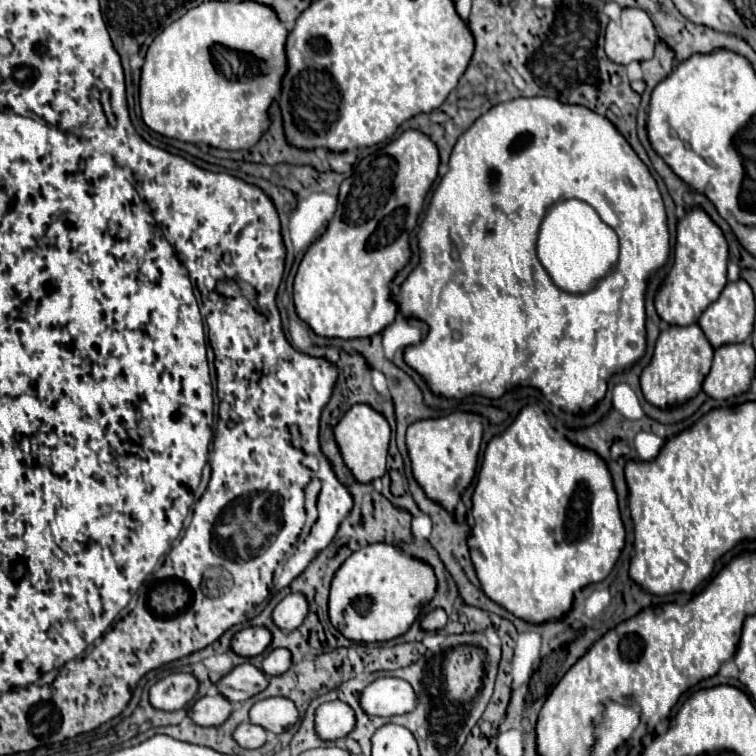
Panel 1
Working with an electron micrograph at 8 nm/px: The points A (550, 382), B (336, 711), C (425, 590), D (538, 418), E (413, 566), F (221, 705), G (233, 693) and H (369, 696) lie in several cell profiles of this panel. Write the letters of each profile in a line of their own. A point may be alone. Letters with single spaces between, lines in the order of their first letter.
A
B
C E
D
F
G
H

